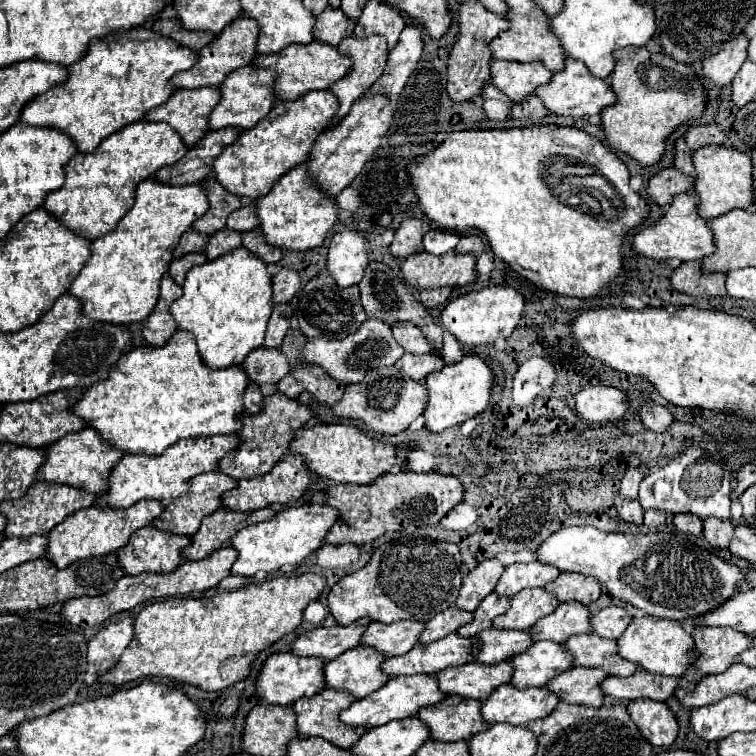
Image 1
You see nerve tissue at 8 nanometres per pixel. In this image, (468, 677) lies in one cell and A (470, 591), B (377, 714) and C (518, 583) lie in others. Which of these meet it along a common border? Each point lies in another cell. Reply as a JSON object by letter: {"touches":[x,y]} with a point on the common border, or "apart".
{"A":"apart","B":{"touches":[438,686]},"C":"apart"}

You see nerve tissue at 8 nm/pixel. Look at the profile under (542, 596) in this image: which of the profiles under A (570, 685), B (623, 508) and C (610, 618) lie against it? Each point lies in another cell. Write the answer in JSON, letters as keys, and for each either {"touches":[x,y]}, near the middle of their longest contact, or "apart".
{"A":"apart","B":"apart","C":"apart"}

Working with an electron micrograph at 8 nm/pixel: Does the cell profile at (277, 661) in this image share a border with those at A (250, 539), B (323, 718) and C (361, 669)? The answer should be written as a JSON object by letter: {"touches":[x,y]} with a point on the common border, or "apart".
{"A":"apart","B":{"touches":[307,695]},"C":{"touches":[323,674]}}

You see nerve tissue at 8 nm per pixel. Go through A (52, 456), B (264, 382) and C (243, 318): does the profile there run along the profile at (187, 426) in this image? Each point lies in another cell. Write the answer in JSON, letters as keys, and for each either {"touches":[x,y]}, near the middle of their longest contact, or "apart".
{"A":{"touches":[103,441]},"B":{"touches":[244,373]},"C":{"touches":[199,353]}}

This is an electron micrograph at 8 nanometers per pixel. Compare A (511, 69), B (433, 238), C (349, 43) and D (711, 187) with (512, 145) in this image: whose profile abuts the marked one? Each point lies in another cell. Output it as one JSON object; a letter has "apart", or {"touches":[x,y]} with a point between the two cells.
{"A":"apart","B":{"touches":[448,230]},"C":"apart","D":"apart"}

